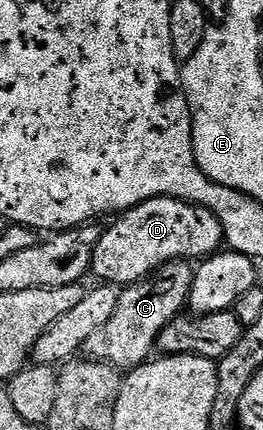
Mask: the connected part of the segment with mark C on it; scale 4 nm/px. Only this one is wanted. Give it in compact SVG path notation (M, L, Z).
M185 261L166 263L140 283L128 284L118 294L115 311L111 313L111 319L105 327L95 329L95 333L87 337L83 348L84 354L90 359L96 359L98 363L107 363L110 367L118 369L140 367L154 354L158 333L174 316L186 310L191 284L193 271L190 264Z

